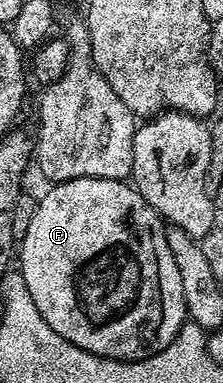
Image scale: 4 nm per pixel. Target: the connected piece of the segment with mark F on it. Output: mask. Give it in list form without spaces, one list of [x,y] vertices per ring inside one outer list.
[[[71,179],[47,189],[49,191],[44,196],[39,196],[34,217],[30,217],[30,229],[26,229],[18,243],[18,270],[22,281],[26,281],[26,289],[30,289],[30,301],[34,301],[38,313],[42,313],[42,321],[46,321],[46,325],[50,325],[50,329],[54,329],[54,333],[58,333],[65,343],[72,344],[75,350],[85,351],[98,359],[121,359],[123,363],[130,364],[137,359],[149,359],[152,355],[161,354],[176,340],[176,334],[186,322],[182,277],[178,277],[178,267],[174,265],[174,255],[170,253],[170,245],[166,241],[164,220],[136,192],[135,187],[119,179]]]

